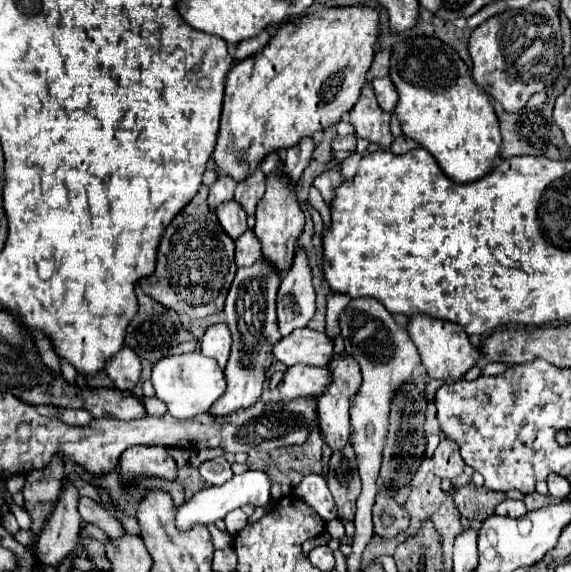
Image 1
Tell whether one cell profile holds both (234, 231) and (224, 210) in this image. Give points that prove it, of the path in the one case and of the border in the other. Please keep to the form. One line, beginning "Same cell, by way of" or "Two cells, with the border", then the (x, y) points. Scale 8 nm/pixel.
Same cell, by way of (228, 222)

